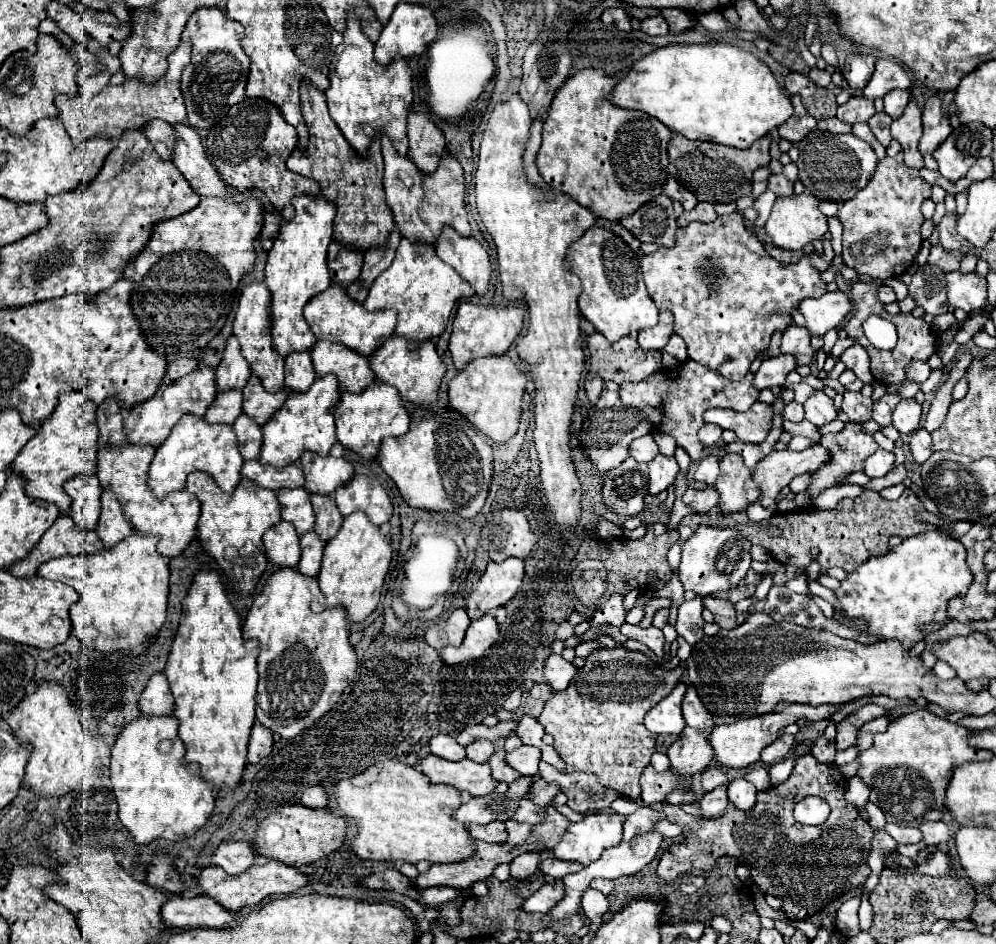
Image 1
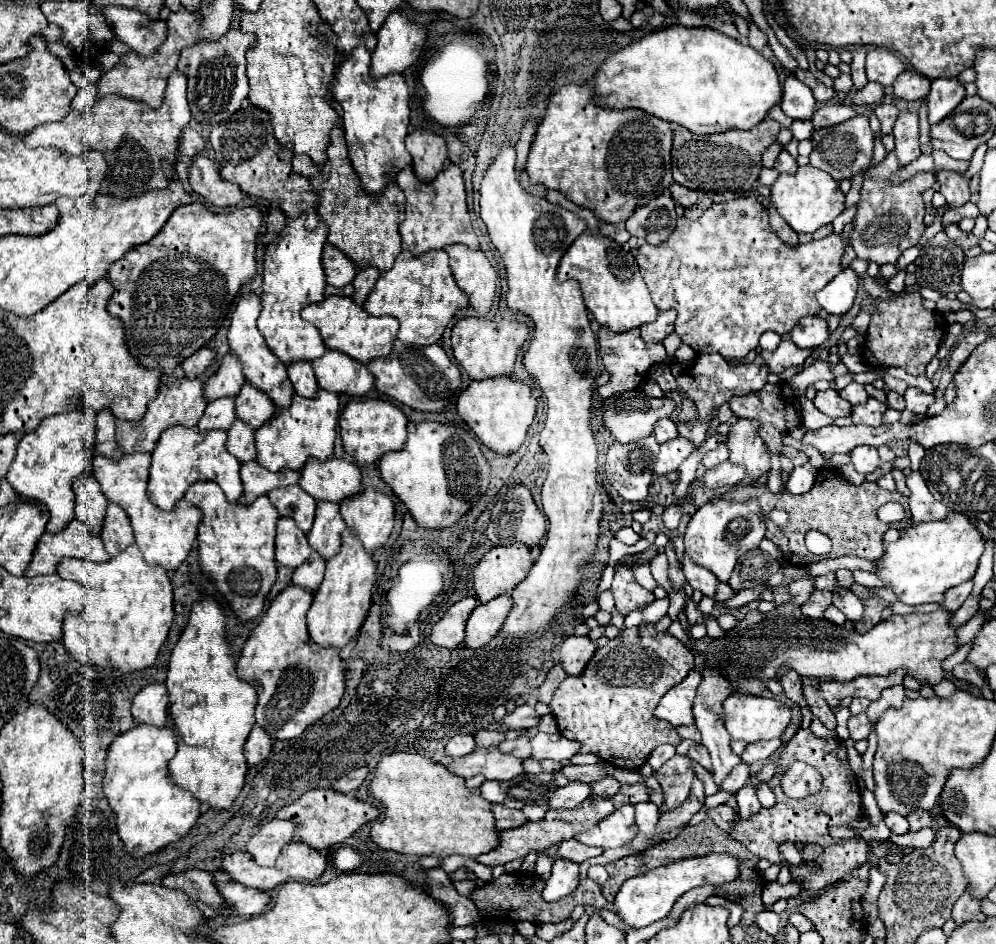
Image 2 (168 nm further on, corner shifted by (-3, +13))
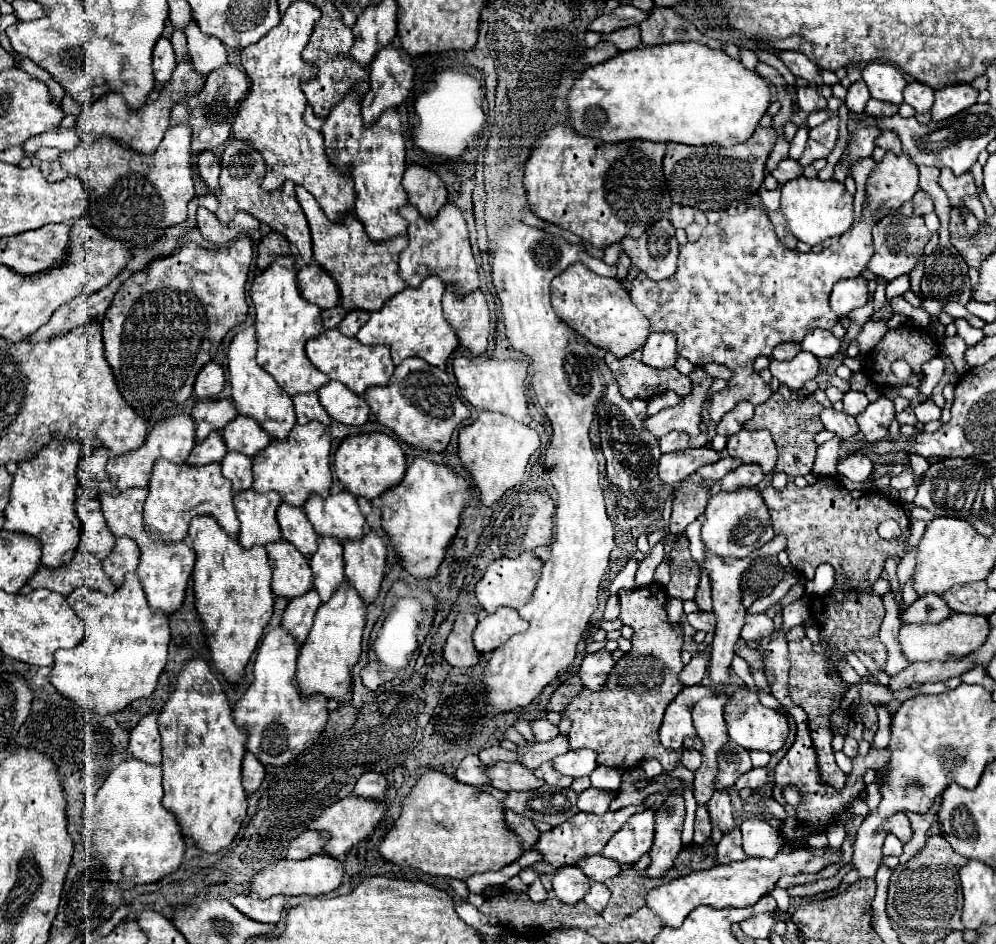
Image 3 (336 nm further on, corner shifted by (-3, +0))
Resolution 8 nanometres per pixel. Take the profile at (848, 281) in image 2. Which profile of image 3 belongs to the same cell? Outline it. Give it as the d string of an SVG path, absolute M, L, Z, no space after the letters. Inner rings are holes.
M854 277L846 279L834 285L832 297L830 297L830 307L836 311L840 317L850 313L852 309L864 307L868 303L868 281L864 277Z

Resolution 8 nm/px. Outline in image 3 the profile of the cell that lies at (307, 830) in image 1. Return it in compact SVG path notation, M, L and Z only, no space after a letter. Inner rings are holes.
M348 795L344 799L340 799L338 803L330 805L328 809L324 809L322 817L318 821L310 821L308 829L316 829L316 831L328 831L330 833L330 841L324 847L326 855L332 857L342 857L344 853L348 853L358 841L366 839L378 825L378 821L382 819L386 811L386 805L378 799L366 799L366 797L356 797L356 795Z

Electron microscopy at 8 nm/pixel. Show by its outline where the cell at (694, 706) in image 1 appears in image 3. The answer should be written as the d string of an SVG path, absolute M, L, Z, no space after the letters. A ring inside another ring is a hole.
M722 789L712 795L712 799L706 803L706 809L710 813L710 821L714 827L722 831L722 835L730 833L736 829L736 821L732 815L732 805L730 805L730 795Z

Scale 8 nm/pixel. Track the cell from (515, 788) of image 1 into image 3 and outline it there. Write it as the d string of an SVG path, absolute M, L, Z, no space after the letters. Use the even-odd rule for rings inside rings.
M550 763L540 765L534 773L536 773L536 777L538 777L538 779L544 779L548 785L558 785L558 787L562 787L562 789L570 787L570 783L572 783L572 779L570 779L570 777L566 777L566 775L558 773Z

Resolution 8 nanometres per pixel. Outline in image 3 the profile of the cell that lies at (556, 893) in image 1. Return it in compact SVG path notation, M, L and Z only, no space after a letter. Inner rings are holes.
M574 865L558 869L552 879L552 885L554 885L556 897L566 905L576 905L590 889L588 877L582 873L580 867L574 867Z

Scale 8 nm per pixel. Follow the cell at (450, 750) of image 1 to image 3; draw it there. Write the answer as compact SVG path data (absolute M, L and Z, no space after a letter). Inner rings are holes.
M468 755L468 757L462 759L462 763L460 763L458 771L456 771L456 779L460 783L474 785L474 787L490 783L490 779L486 775L486 765L478 759L478 755Z

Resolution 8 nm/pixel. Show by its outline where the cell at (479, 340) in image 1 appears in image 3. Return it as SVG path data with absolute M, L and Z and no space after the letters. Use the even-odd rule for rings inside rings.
M468 355L454 357L454 375L462 397L478 411L496 411L524 423L528 417L528 401L524 397L528 363L520 361L498 361L498 359L474 359Z

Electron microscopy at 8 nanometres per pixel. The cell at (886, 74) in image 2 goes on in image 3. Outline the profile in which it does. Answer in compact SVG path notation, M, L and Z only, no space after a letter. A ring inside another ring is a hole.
M868 63L862 71L862 77L874 99L902 105L902 91L906 87L906 79L896 67L892 67L890 63Z

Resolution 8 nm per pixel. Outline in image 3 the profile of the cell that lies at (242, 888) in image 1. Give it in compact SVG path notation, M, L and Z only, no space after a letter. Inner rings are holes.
M316 855L316 857L308 857L304 861L290 861L290 859L282 859L276 861L272 865L268 865L262 873L258 873L254 877L254 883L250 887L250 891L258 897L258 899L268 899L274 895L324 895L334 891L344 875L344 865L342 861L330 857L330 855Z

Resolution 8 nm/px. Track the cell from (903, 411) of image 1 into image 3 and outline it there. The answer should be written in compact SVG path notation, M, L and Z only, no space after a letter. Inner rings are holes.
M928 399L928 401L924 401L922 405L916 405L914 407L914 413L916 413L916 419L920 421L920 423L930 423L930 421L938 421L940 419L940 407L932 401L932 399Z

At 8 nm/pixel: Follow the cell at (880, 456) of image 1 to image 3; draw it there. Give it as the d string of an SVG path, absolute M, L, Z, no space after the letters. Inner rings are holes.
M852 453L852 455L846 455L846 457L840 457L838 459L838 465L836 465L836 471L844 477L848 477L850 481L856 481L856 483L862 483L868 479L870 471L872 471L872 461L862 455L862 453Z

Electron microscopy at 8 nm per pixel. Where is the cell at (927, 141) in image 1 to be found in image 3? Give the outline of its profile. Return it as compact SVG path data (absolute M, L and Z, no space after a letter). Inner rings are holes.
M968 83L938 89L936 101L932 105L932 121L942 121L956 115L962 109L968 109L970 105L974 105L976 99L978 99L978 89L974 89Z

